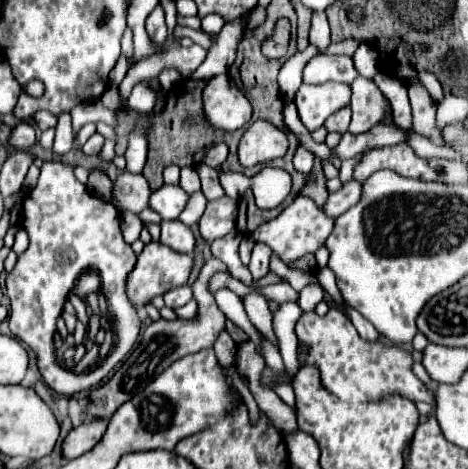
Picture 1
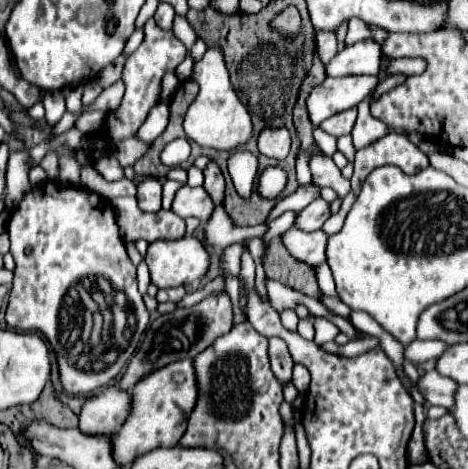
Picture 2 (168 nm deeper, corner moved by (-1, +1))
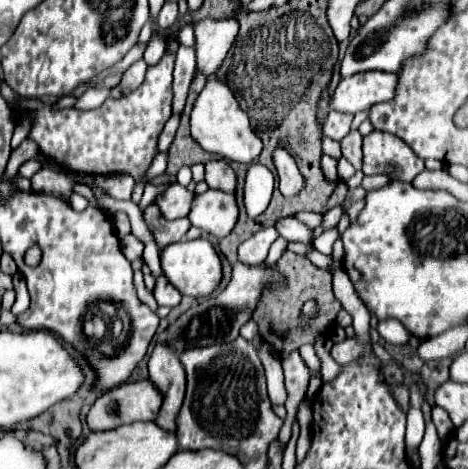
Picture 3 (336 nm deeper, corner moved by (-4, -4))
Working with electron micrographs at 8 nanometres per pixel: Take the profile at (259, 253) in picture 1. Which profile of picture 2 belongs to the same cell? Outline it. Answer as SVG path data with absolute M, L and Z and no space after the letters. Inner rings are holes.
M287 211L280 217L274 219L269 223L269 233L265 235L265 243L269 243L271 239L276 236L282 235L287 231L293 224L295 213L292 211Z

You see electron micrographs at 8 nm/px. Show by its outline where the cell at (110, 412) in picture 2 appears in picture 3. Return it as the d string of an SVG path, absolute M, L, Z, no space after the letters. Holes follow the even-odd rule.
M136 380L136 382L124 382L122 386L112 388L110 392L104 392L94 406L90 408L86 416L86 424L90 430L114 430L122 424L132 424L132 422L148 422L154 420L162 404L160 392L150 384L150 380Z

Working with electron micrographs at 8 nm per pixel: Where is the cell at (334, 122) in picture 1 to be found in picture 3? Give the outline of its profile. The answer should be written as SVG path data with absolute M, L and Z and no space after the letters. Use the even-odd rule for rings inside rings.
M330 110L326 126L324 126L324 136L332 138L332 140L342 140L352 126L352 114L342 114L342 112L334 112Z

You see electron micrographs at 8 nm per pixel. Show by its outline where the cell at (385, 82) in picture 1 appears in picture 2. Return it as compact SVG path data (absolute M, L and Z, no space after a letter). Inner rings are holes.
M373 39L357 41L345 47L327 65L329 77L379 75L379 71L381 71L381 47Z

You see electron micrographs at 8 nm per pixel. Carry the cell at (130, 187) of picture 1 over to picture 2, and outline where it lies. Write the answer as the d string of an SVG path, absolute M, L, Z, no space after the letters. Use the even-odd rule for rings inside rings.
M145 179L139 183L137 201L143 211L157 213L161 209L161 197L163 197L163 183L159 179Z

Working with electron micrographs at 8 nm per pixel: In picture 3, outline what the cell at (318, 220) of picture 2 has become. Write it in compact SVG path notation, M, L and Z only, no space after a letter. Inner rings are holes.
M282 218L276 224L276 230L280 232L282 238L292 240L292 242L302 242L302 244L310 244L312 242L312 228L306 228L306 224L302 224L296 218Z

